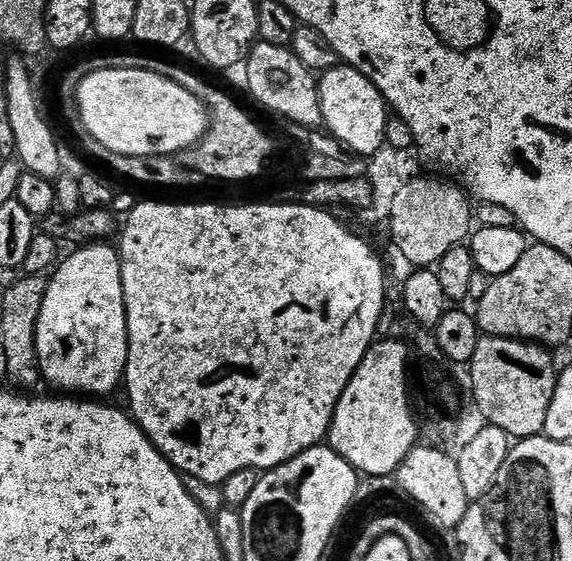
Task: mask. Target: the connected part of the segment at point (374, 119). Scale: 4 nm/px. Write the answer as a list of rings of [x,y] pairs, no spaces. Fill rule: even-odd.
[[[339,63],[334,69],[321,74],[318,83],[322,125],[330,128],[330,133],[342,145],[347,145],[351,154],[369,159],[386,145],[386,123],[388,106],[382,93],[358,69],[351,69]]]

